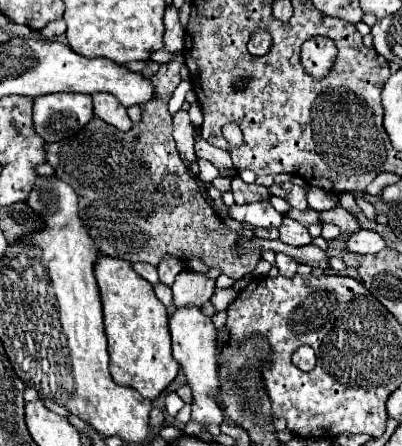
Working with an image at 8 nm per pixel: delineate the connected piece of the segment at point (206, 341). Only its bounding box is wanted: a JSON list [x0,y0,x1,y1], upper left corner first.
[168,306,222,426]

